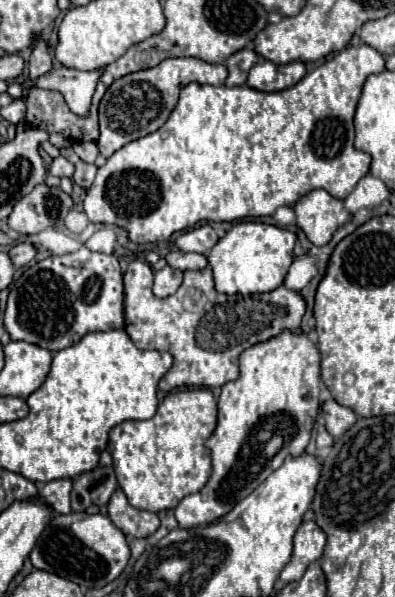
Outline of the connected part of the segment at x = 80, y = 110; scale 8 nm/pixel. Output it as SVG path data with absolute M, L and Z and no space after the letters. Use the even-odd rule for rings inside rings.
M58 68L50 70L46 76L42 76L38 82L26 80L24 86L40 86L40 88L50 88L62 92L66 104L76 116L88 116L90 112L90 102L96 90L96 84L104 70L92 70L92 72L80 72L80 70L70 70L70 68Z

